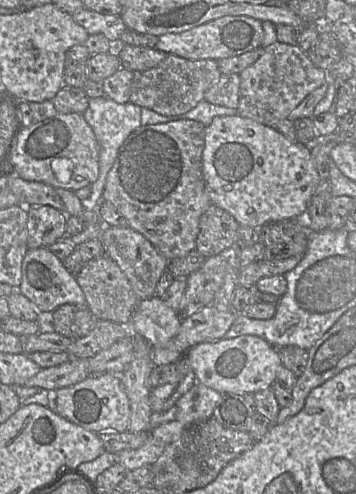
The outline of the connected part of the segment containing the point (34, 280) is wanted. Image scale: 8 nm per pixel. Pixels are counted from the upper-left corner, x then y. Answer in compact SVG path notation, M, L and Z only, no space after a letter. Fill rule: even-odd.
M47 247L27 249L22 261L22 282L18 290L30 300L42 316L49 316L64 304L86 306L85 295L76 276L69 272L63 261L58 259Z

